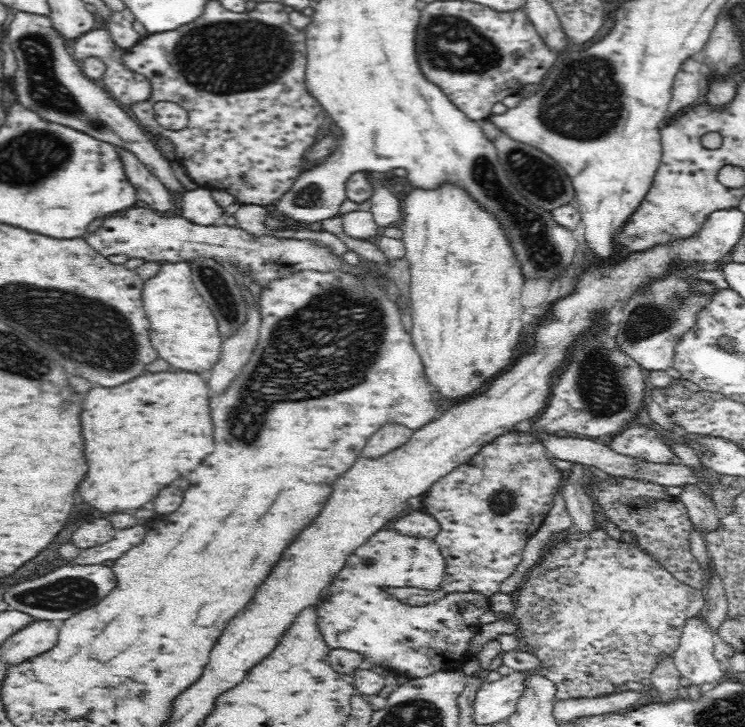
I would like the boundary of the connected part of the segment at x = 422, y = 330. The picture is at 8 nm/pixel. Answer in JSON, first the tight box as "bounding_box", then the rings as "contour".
{"bounding_box":[400,185,524,400],"contour":[[[442,185],[442,188],[436,188],[432,192],[426,192],[418,189],[408,189],[401,196],[401,212],[403,217],[400,220],[400,230],[402,230],[402,243],[405,248],[405,257],[408,261],[408,273],[410,273],[410,290],[408,290],[407,304],[412,315],[412,331],[409,333],[412,337],[412,344],[416,352],[422,359],[424,367],[424,375],[428,383],[432,384],[440,396],[444,396],[446,400],[452,398],[462,398],[462,396],[472,397],[475,392],[479,393],[498,376],[498,372],[502,372],[510,362],[512,362],[512,354],[524,324],[521,317],[524,313],[522,302],[520,302],[520,292],[522,292],[522,272],[518,268],[518,262],[514,260],[514,252],[510,252],[508,240],[500,228],[500,224],[496,222],[496,218],[487,214],[476,201],[474,201],[464,190],[458,185]]]}

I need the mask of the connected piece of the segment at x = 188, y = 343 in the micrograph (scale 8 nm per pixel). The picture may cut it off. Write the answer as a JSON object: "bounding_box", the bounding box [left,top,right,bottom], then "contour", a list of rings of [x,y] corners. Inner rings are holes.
{"bounding_box":[142,260,223,372],"contour":[[[178,260],[178,262],[161,263],[158,274],[148,278],[142,284],[142,302],[146,316],[150,320],[150,340],[152,346],[158,350],[160,358],[168,360],[176,370],[186,370],[186,372],[202,372],[208,370],[218,362],[221,352],[223,337],[219,331],[216,318],[210,312],[210,308],[204,302],[202,296],[194,286],[192,276],[194,275],[191,267],[191,260]]]}

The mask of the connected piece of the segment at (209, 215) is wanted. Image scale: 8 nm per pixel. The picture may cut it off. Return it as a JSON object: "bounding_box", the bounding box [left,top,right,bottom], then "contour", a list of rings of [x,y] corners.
{"bounding_box":[179,189,224,226],"contour":[[[210,189],[190,190],[179,197],[180,217],[190,223],[212,226],[224,215],[224,210],[212,199]]]}

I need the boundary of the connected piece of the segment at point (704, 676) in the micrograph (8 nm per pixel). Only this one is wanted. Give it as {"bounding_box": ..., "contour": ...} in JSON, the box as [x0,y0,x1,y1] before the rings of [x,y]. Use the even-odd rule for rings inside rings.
{"bounding_box":[672,616,725,694],"contour":[[[702,616],[690,619],[684,626],[680,644],[672,656],[681,678],[688,678],[692,686],[700,686],[702,694],[720,683],[725,667],[714,659],[717,636],[708,629]]]}

